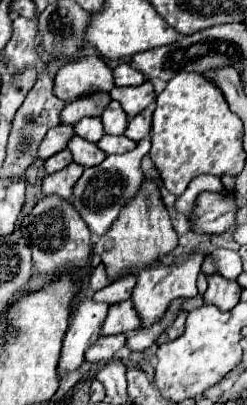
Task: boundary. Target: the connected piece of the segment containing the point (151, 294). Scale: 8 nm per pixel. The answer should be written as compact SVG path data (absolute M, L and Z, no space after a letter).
M193 254L183 264L151 266L151 268L145 268L145 270L141 270L137 274L137 286L133 290L131 302L133 302L135 310L137 310L143 326L155 324L165 314L167 306L175 298L193 298L193 296L197 296L197 276L201 272L201 262L203 262L203 256L201 254Z

